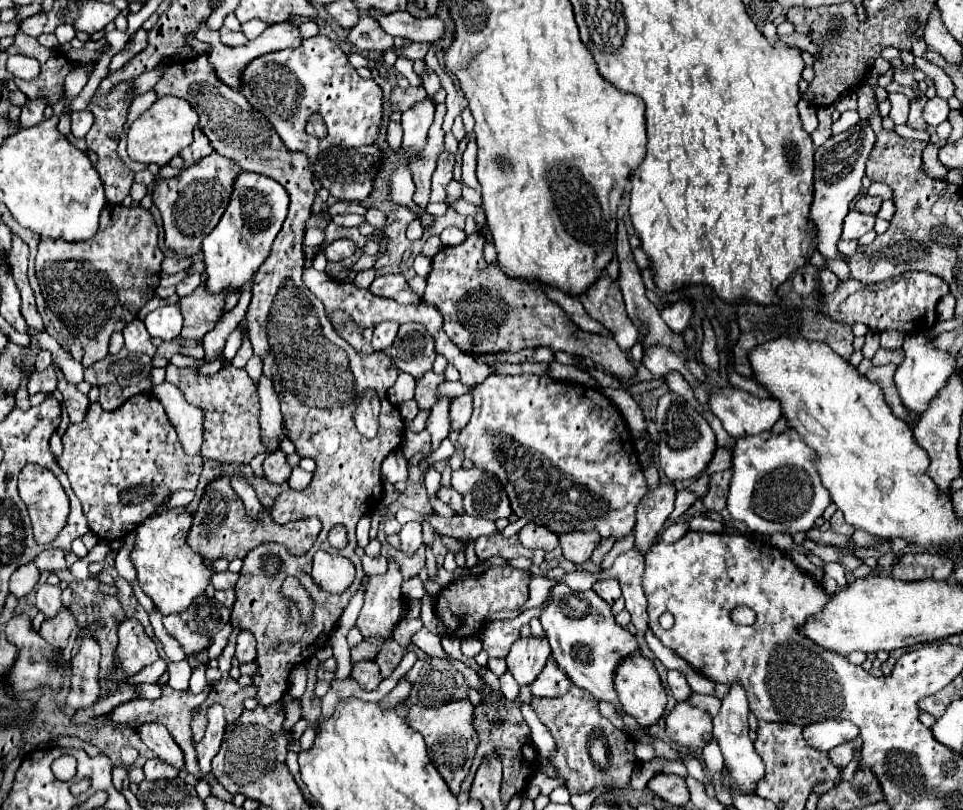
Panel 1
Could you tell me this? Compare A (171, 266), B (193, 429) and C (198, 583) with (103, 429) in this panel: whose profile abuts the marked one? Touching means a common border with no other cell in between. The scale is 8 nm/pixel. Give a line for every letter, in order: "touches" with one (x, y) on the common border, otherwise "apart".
A: apart
B: touches (173, 427)
C: touches (142, 522)

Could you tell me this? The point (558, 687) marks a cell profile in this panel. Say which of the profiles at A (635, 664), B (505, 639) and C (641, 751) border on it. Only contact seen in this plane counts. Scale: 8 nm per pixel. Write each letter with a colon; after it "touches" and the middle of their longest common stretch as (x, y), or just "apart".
A: apart
B: apart
C: apart

